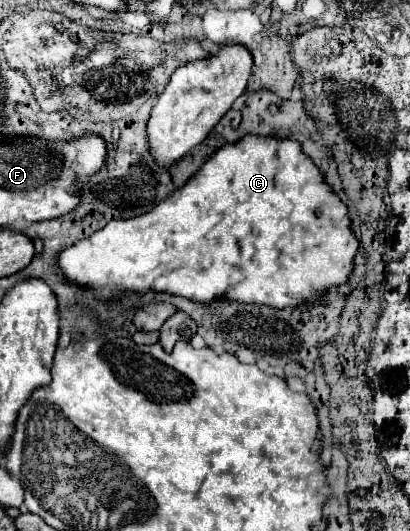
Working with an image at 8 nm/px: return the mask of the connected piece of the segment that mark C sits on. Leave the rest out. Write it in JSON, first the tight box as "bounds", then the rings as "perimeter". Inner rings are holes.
{"bounds":[54,135,358,309],"perimeter":[[[246,135],[236,143],[222,145],[182,187],[148,213],[110,221],[104,229],[62,249],[54,267],[68,281],[90,289],[102,303],[116,303],[126,293],[158,291],[196,303],[222,299],[284,309],[318,301],[326,289],[346,285],[358,247],[346,203],[332,191],[314,161],[302,153],[302,145],[294,139]]]}

